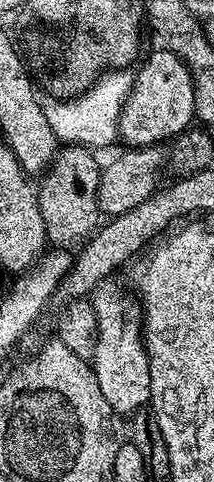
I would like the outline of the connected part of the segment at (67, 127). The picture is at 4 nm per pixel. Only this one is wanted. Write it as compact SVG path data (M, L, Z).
M126 68L104 71L96 77L95 84L78 97L55 99L52 105L44 104L49 127L53 127L56 137L63 143L86 145L95 151L113 144L119 137L119 116L123 102L131 93L132 80L132 74Z

